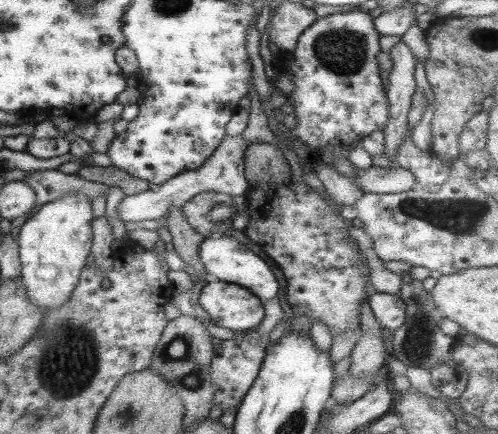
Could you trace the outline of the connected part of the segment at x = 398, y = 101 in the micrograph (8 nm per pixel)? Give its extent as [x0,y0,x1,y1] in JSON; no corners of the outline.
[382,40,417,167]

